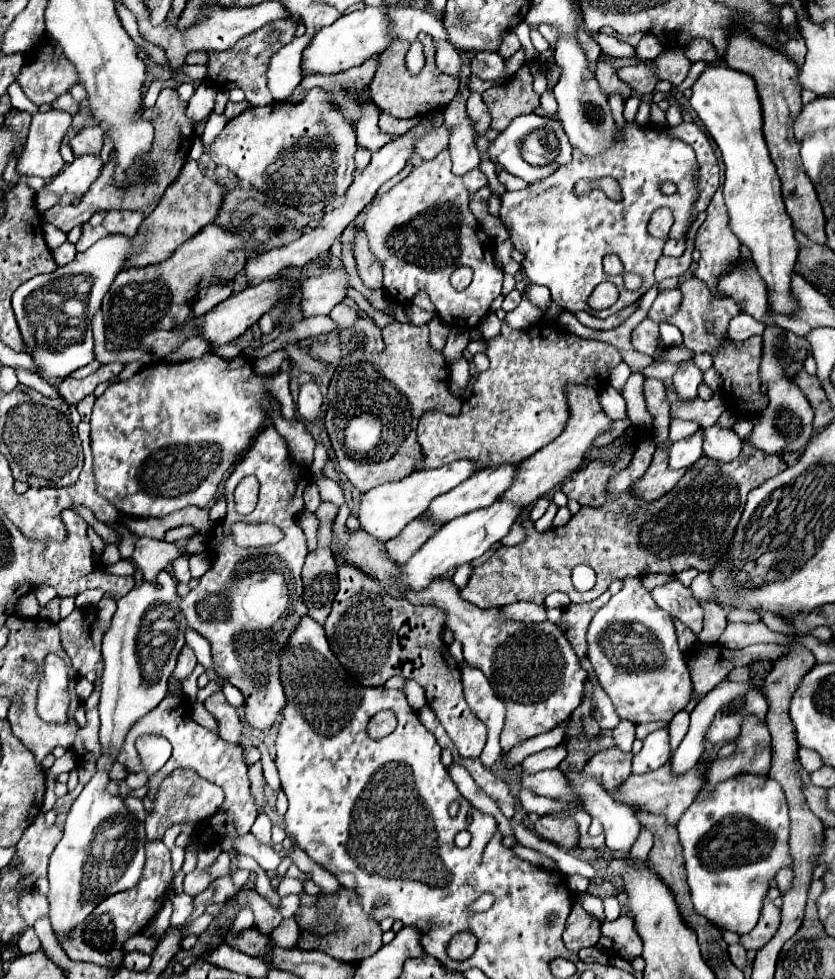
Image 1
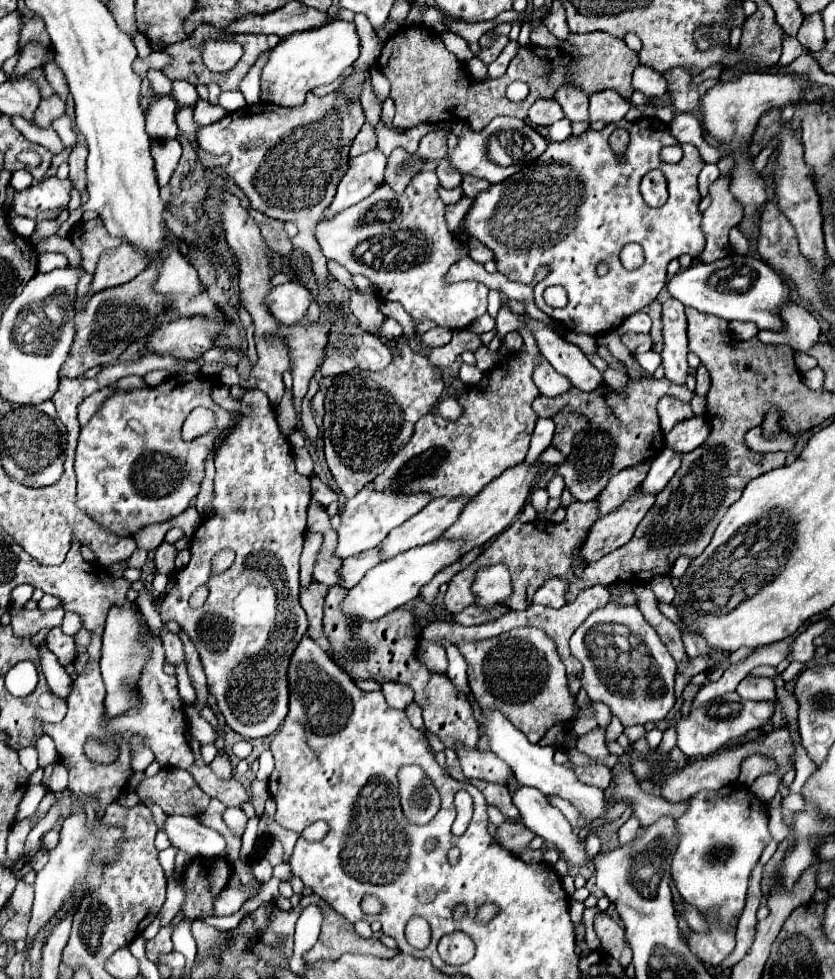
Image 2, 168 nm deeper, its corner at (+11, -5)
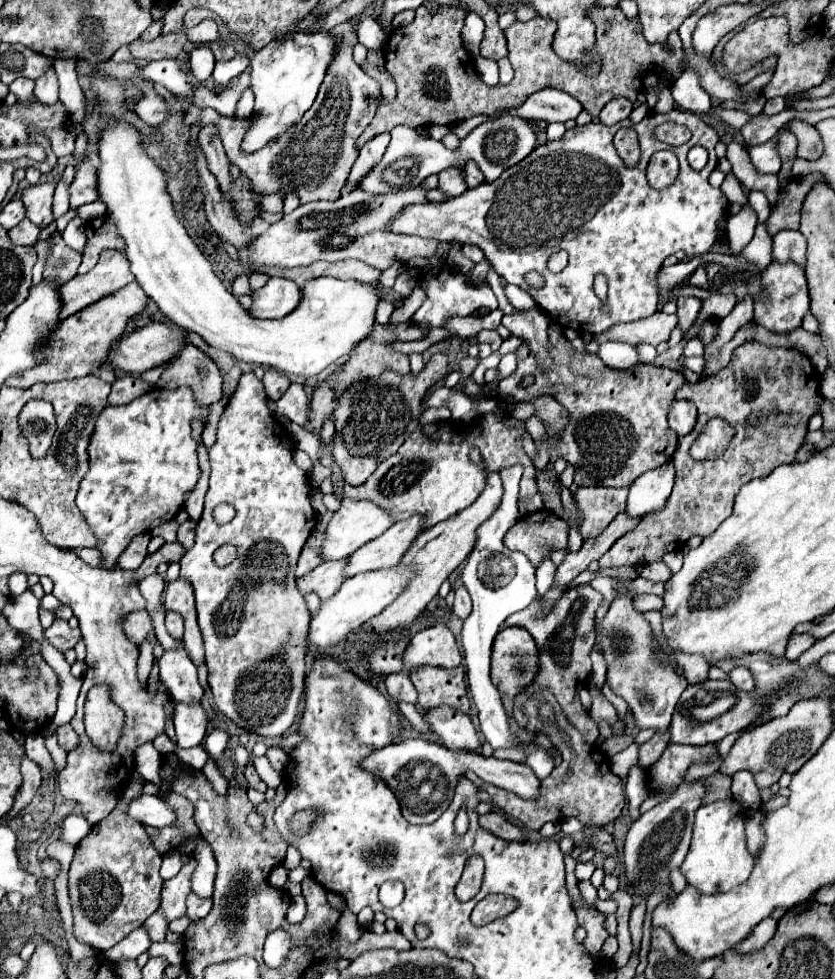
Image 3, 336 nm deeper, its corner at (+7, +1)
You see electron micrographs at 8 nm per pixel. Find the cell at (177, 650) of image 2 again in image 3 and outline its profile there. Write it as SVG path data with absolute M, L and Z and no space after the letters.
M167 611L167 615L165 615L165 627L167 627L167 631L169 631L169 635L173 639L181 639L183 637L183 617L179 613Z

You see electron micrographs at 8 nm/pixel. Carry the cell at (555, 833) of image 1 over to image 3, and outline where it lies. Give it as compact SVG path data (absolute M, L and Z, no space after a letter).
M487 813L487 815L479 815L479 825L483 829L487 829L489 833L505 839L505 841L523 841L523 833L519 827L511 825L503 815L499 813Z

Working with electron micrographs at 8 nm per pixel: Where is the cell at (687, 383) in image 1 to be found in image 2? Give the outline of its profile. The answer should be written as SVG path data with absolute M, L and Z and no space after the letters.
M667 299L663 303L661 311L661 323L663 323L663 369L665 377L671 383L683 385L689 375L687 365L687 319L685 319L685 307L677 303L677 299Z

